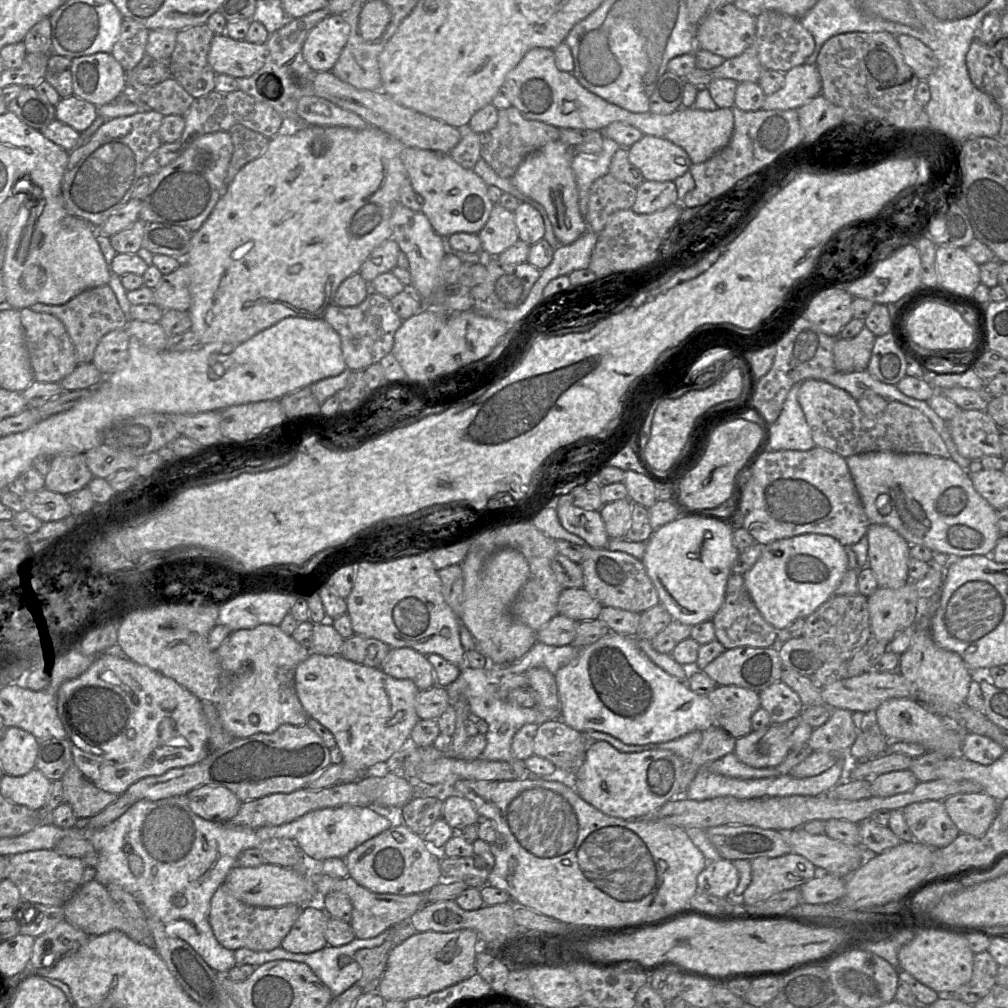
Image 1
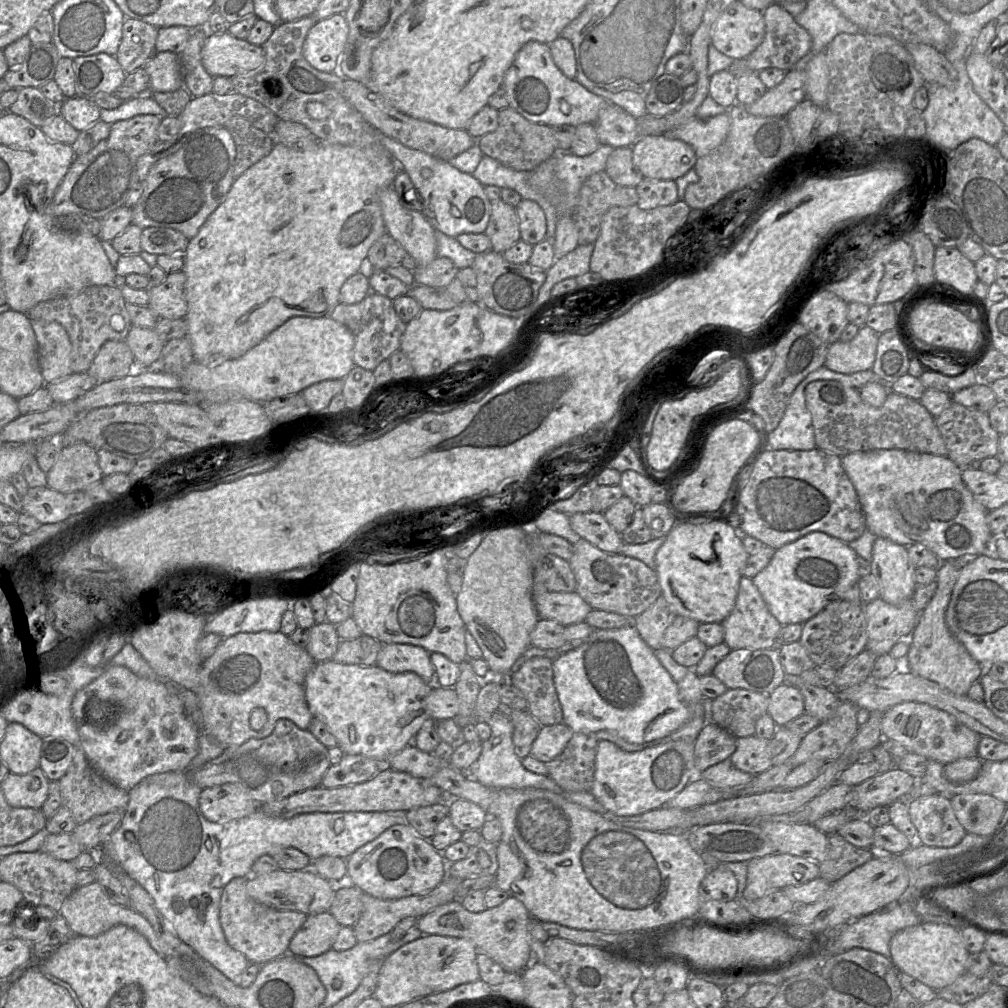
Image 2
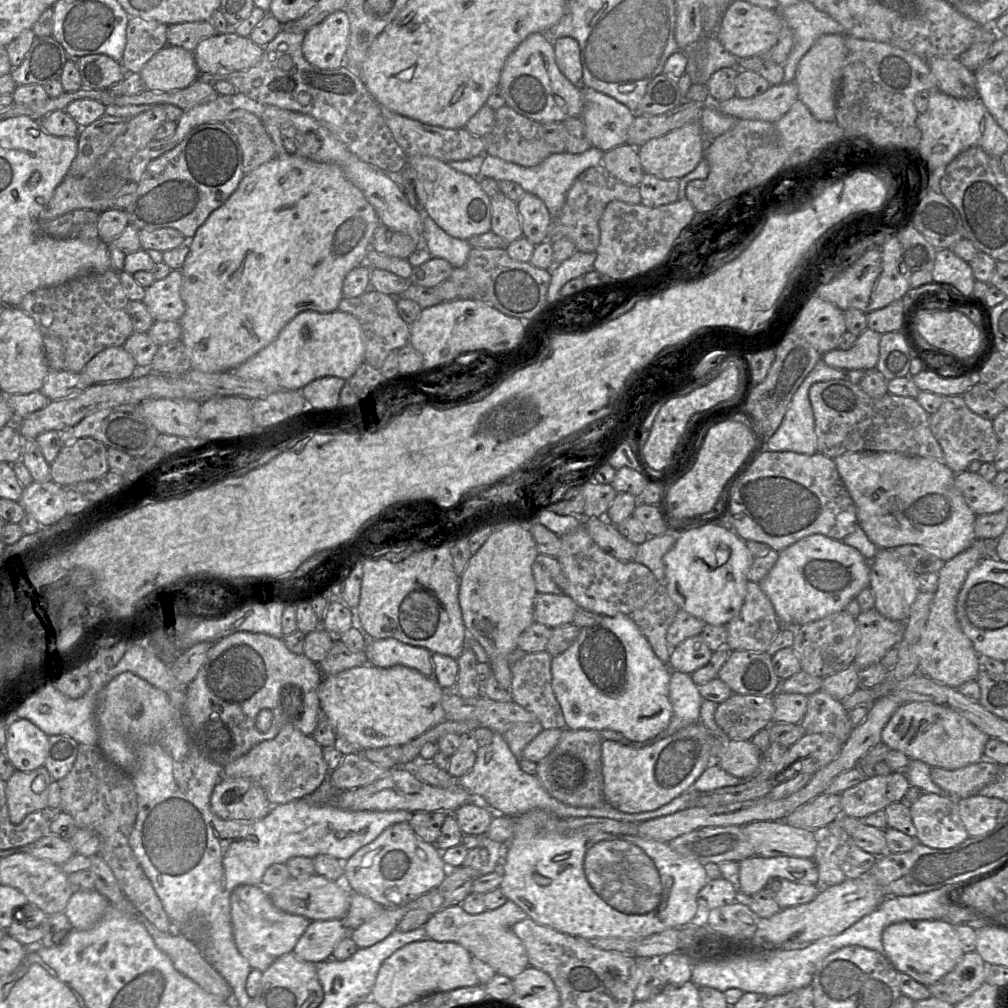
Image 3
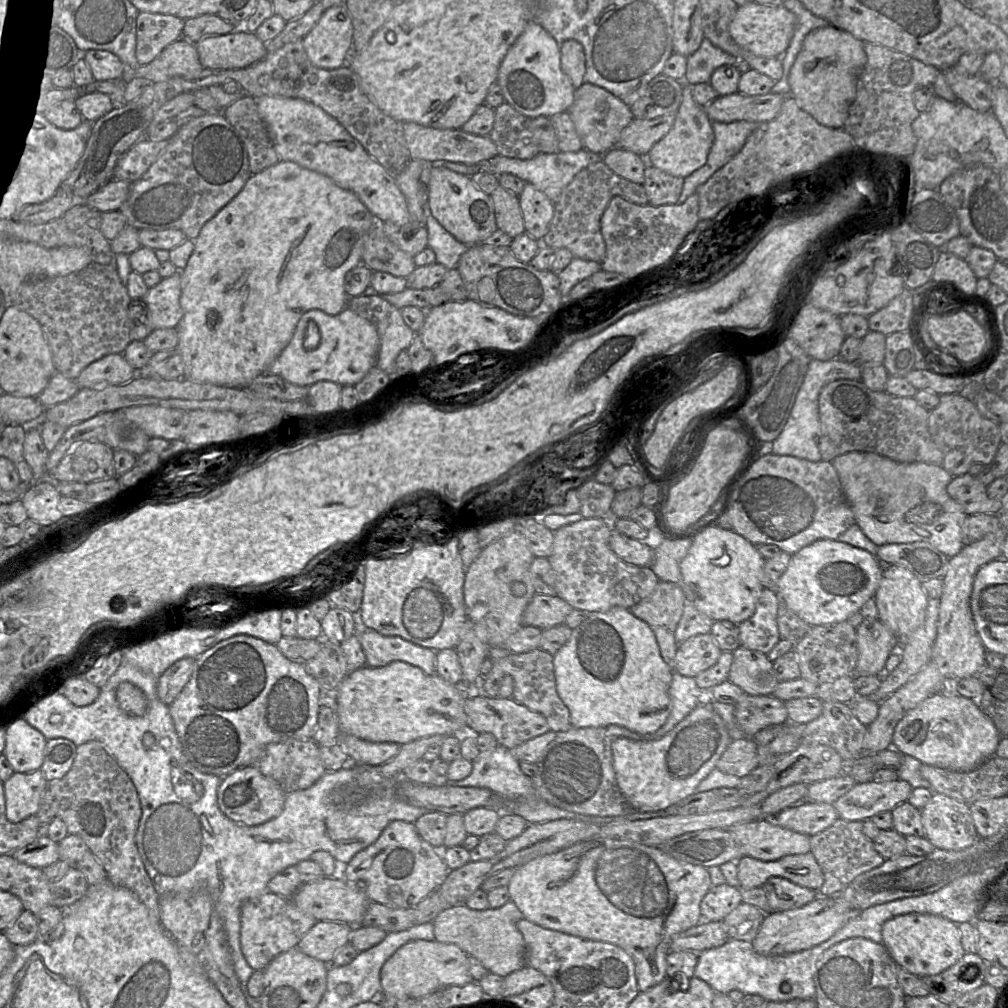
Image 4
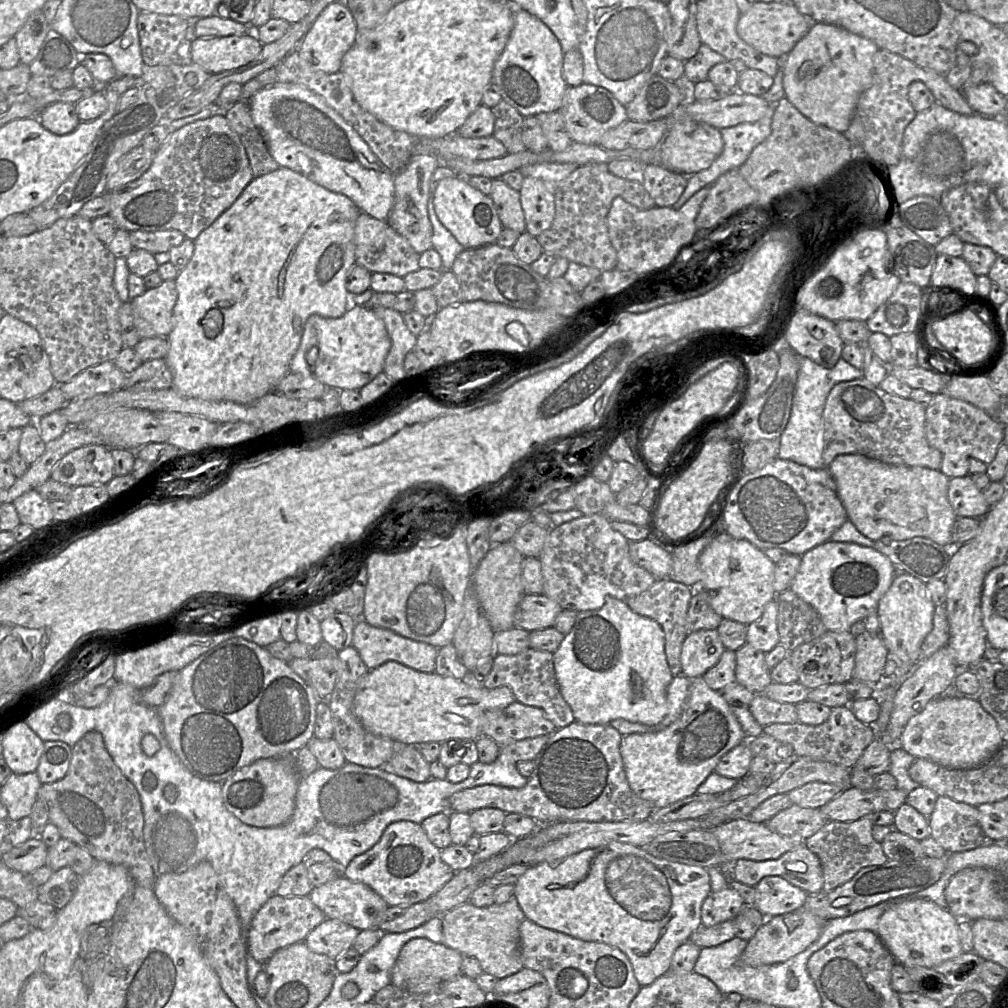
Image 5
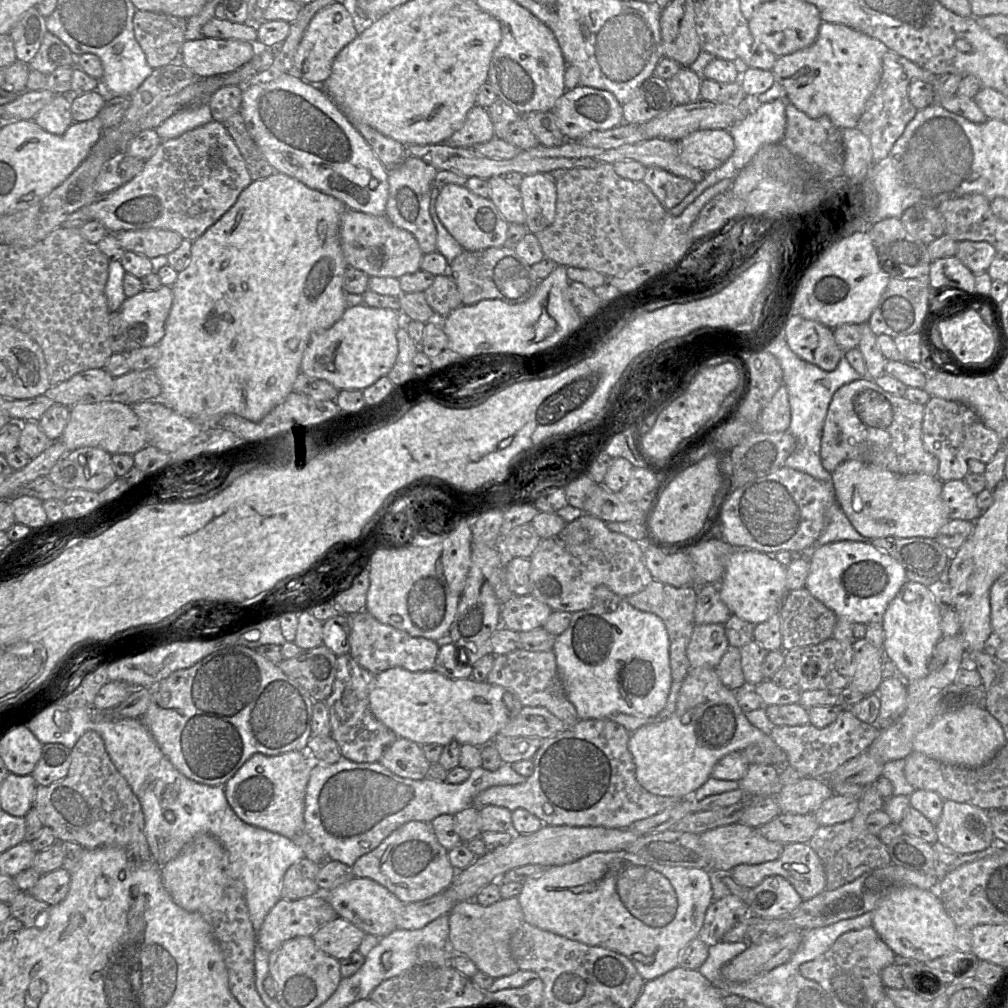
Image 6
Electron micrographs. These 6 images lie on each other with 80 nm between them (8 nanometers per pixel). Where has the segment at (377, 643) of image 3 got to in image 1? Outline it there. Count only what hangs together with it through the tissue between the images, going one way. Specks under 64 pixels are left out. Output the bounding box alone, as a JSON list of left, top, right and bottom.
[380,648,436,691]

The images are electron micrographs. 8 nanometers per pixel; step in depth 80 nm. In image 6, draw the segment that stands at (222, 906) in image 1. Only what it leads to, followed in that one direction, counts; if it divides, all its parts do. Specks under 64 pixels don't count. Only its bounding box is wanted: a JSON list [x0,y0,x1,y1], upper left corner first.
[256,894,338,953]

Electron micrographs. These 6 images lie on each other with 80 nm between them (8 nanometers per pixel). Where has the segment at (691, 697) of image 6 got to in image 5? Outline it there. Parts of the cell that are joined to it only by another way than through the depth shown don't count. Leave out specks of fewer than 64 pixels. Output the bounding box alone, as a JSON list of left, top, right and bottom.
[620,677,746,809]

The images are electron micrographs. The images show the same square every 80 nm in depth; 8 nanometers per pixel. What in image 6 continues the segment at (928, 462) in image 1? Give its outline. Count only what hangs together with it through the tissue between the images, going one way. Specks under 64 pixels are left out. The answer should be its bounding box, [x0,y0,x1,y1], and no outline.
[831,460,949,539]

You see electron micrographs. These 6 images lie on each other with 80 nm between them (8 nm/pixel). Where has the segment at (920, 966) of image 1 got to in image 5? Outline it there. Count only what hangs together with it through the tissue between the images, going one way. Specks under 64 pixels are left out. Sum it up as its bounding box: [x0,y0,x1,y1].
[877,899,963,967]

